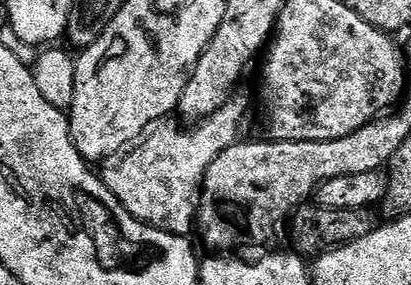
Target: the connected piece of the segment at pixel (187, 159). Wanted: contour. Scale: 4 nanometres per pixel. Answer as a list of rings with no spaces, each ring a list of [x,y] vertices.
[[[230,97],[219,112],[198,121],[193,131],[165,126],[169,124],[150,129],[124,157],[117,160],[122,162],[106,165],[103,173],[105,187],[113,193],[115,200],[119,200],[121,207],[135,220],[154,226],[156,230],[180,236],[192,235],[197,206],[201,202],[201,185],[207,168],[211,168],[211,160],[242,137],[241,125],[249,114],[249,102],[237,97]]]

